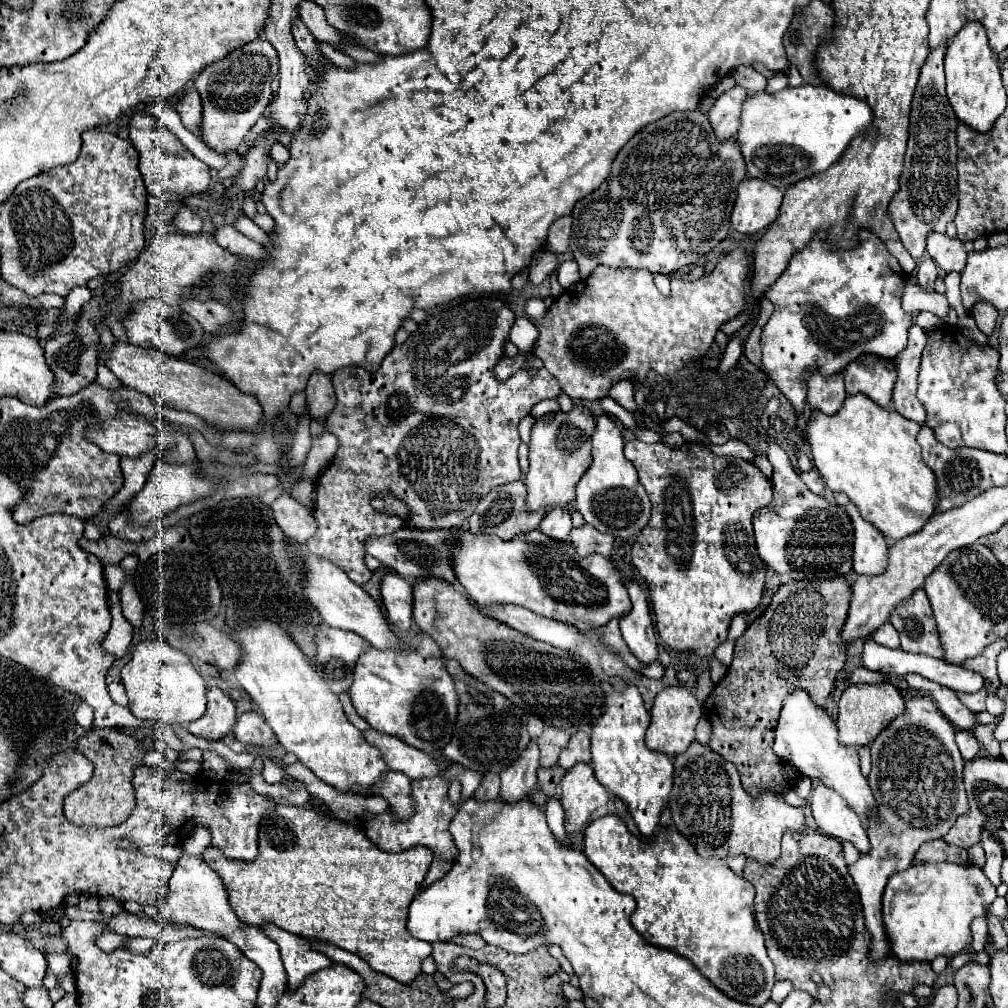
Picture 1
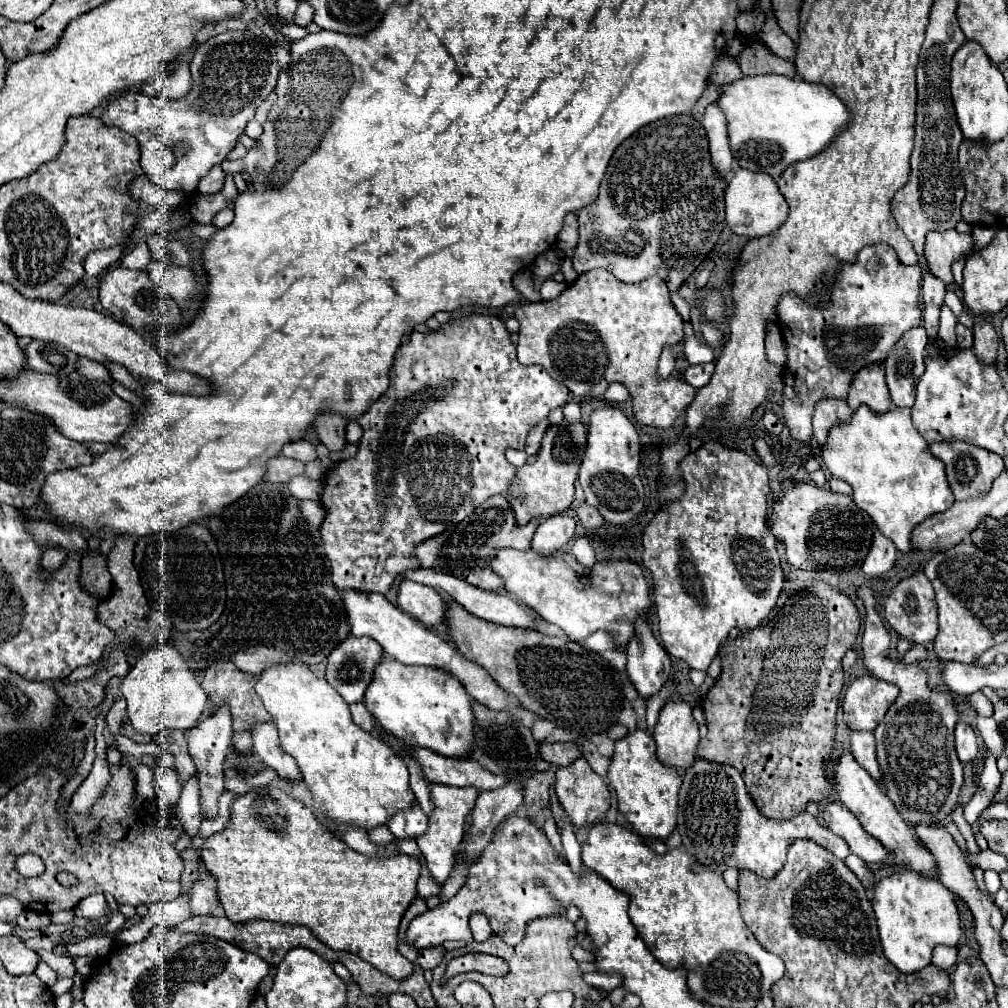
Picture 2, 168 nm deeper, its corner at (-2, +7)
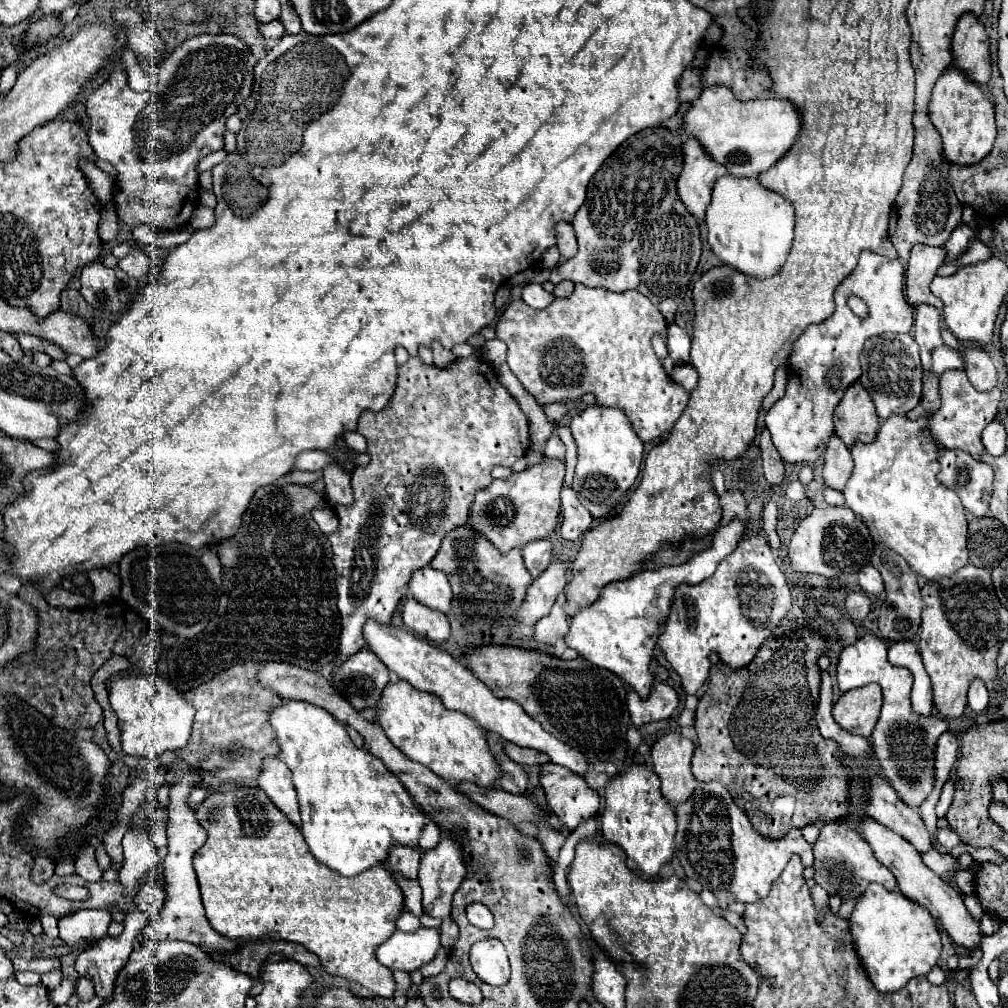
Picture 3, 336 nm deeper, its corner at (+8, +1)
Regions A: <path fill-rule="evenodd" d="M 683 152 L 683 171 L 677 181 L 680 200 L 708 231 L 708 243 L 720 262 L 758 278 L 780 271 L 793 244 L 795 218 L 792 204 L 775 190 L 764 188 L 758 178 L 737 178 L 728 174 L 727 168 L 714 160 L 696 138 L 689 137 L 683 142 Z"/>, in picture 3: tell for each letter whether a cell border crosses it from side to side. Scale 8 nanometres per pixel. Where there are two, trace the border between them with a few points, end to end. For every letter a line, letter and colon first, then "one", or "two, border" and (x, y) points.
A: two, border (727, 174), (720, 176), (713, 184), (710, 202), (704, 211), (702, 222)

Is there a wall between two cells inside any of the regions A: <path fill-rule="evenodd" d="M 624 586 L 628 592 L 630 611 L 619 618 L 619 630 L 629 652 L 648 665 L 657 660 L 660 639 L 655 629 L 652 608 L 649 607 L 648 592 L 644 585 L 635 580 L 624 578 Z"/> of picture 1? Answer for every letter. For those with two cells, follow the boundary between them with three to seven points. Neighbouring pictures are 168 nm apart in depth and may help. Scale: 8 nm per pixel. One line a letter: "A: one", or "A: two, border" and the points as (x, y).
A: one

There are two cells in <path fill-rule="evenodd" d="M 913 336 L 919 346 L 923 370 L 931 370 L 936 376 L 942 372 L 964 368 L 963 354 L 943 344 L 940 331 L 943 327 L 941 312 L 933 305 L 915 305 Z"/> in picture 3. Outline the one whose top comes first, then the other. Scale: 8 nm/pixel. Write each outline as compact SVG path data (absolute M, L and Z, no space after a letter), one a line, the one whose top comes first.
M919 303L915 305L913 336L919 346L919 355L923 370L931 370L933 348L943 345L940 331L943 327L941 312L933 305Z
M945 344L933 348L931 353L931 371L936 376L939 377L947 369L957 370L963 368L963 354L960 351Z

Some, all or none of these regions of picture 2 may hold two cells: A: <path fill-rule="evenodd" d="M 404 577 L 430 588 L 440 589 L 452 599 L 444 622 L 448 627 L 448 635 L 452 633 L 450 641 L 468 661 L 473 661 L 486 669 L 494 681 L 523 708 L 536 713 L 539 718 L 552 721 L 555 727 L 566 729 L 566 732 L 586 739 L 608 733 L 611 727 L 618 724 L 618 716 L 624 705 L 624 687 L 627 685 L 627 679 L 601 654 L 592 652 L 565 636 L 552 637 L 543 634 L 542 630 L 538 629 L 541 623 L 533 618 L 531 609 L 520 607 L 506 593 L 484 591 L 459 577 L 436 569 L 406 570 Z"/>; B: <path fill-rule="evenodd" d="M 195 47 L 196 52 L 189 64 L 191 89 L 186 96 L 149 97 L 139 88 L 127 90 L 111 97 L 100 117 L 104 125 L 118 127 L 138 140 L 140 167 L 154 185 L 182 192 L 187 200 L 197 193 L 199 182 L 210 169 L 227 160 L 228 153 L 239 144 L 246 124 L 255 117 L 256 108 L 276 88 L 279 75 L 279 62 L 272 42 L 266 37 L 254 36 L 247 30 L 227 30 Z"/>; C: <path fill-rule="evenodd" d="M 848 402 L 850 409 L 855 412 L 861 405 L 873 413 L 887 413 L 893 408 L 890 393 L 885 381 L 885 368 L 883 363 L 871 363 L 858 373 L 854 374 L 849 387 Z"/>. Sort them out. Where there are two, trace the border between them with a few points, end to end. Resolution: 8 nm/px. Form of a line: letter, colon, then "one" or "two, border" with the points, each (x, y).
A: two, border (452, 600), (458, 602), (471, 614), (490, 622), (537, 629)
B: one
C: one

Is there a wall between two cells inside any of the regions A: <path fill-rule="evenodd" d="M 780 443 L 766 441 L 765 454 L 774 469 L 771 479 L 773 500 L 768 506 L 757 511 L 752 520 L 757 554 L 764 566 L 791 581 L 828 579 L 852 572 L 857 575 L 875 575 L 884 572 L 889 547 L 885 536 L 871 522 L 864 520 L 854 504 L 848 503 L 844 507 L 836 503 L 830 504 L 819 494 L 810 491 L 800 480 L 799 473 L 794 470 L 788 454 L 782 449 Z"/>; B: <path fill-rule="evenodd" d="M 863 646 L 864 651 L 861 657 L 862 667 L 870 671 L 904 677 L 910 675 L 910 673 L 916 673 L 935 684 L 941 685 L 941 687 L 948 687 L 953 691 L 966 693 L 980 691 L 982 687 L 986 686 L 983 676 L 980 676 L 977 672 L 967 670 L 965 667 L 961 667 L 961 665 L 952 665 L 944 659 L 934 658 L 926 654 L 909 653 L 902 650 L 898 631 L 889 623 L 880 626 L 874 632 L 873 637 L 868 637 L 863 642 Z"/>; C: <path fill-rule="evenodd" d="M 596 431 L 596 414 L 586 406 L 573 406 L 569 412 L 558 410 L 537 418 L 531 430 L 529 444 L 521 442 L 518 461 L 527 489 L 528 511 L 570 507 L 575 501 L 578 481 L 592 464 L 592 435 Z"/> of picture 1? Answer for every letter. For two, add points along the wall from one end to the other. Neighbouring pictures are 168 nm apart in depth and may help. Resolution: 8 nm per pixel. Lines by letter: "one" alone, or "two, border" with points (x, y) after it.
A: two, border (843, 507), (842, 509), (847, 514), (852, 526), (852, 571)
B: two, border (872, 638), (886, 647), (900, 648)
C: two, border (529, 444), (528, 469), (523, 473)

